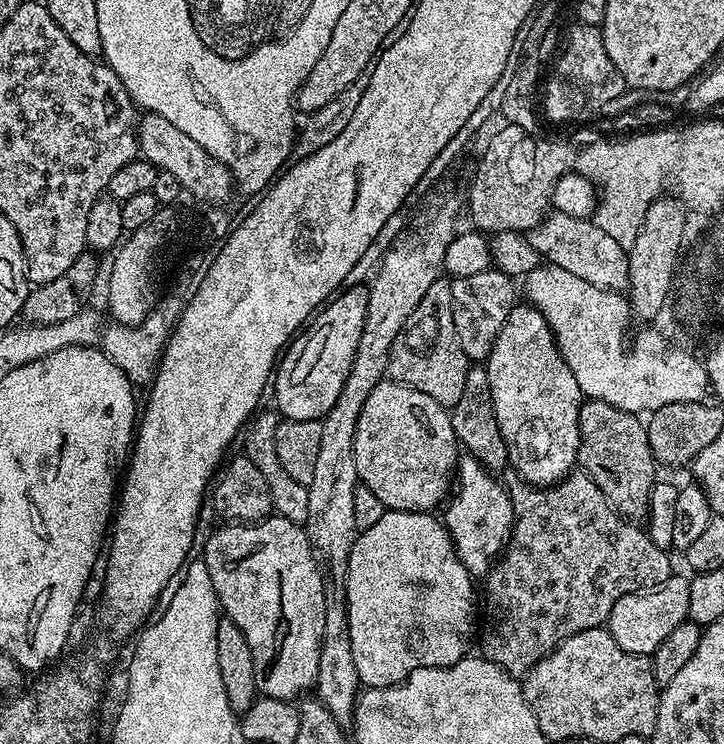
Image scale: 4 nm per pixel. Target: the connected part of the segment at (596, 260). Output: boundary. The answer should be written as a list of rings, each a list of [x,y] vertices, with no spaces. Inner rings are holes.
[[[553,211],[545,215],[540,227],[533,228],[526,237],[534,250],[538,250],[551,267],[570,270],[570,274],[590,282],[590,286],[619,293],[627,289],[628,253],[621,244],[614,242],[614,238],[610,238],[610,234],[606,234],[606,230],[596,224],[595,219],[570,218],[566,214]]]

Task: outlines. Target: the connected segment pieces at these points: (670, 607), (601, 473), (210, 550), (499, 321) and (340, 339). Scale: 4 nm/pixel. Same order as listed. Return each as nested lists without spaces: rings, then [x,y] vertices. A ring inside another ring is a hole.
[[[673,574],[665,584],[647,592],[635,592],[623,596],[614,604],[608,615],[608,633],[626,650],[635,656],[651,657],[653,652],[678,630],[678,626],[688,620],[690,610],[690,579],[687,575]]]
[[[585,399],[578,414],[580,445],[576,455],[579,471],[585,472],[602,490],[618,515],[640,522],[648,511],[652,485],[658,479],[658,465],[648,445],[648,429],[637,413],[618,409],[602,400]]]
[[[275,514],[269,516],[266,520],[254,524],[228,522],[220,527],[224,528],[218,529],[205,542],[204,553],[202,553],[206,570],[210,570],[210,582],[214,582],[216,599],[220,601],[223,615],[229,616],[234,622],[234,626],[238,626],[238,630],[242,630],[242,634],[246,634],[246,643],[250,645],[250,654],[254,658],[257,693],[260,696],[269,696],[275,700],[295,701],[297,698],[303,697],[316,683],[318,662],[320,661],[320,639],[322,638],[322,628],[324,626],[324,619],[326,618],[326,598],[324,597],[326,576],[322,571],[321,565],[318,563],[317,557],[314,555],[312,545],[308,542],[308,533],[301,525],[290,522],[286,518]]]
[[[487,268],[474,275],[457,278],[451,283],[454,328],[463,353],[470,362],[487,361],[493,344],[517,301],[518,288],[517,285],[515,288],[514,284],[513,277],[506,275],[503,269],[497,268]]]
[[[363,287],[343,292],[333,295],[315,313],[306,331],[297,335],[279,357],[278,367],[274,372],[274,408],[285,420],[323,421],[334,402],[338,402],[342,386],[346,386],[346,378],[350,374],[358,350],[358,342],[364,333],[368,293]]]

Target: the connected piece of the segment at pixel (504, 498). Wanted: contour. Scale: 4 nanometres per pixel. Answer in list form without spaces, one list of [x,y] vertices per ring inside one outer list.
[[[461,455],[454,473],[454,487],[442,508],[442,523],[456,548],[456,557],[476,578],[483,577],[505,551],[512,538],[512,525],[516,522],[507,487],[491,475],[495,476],[477,457]]]

